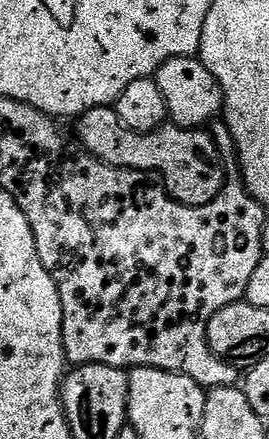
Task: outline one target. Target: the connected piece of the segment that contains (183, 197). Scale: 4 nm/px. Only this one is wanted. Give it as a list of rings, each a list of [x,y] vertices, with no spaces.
[[[115,107],[95,108],[85,112],[79,117],[80,140],[85,149],[96,159],[104,164],[112,164],[115,168],[131,170],[137,168],[140,172],[157,172],[164,179],[163,187],[172,199],[186,206],[206,206],[218,198],[218,194],[225,191],[226,173],[224,171],[224,157],[220,155],[220,148],[211,135],[207,136],[207,131],[194,128],[177,128],[175,126],[165,126],[155,128],[153,132],[135,132],[130,130],[118,118]]]

